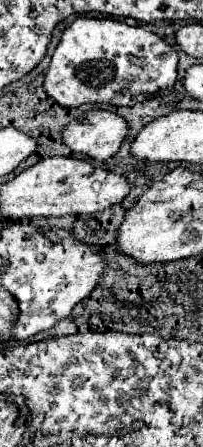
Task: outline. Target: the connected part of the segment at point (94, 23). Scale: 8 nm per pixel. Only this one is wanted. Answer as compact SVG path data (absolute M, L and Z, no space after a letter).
M77 17L61 33L43 87L61 107L79 107L83 103L111 103L121 107L143 103L159 91L163 91L163 95L171 93L175 79L177 51L159 35L117 19Z

